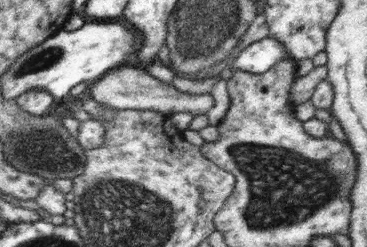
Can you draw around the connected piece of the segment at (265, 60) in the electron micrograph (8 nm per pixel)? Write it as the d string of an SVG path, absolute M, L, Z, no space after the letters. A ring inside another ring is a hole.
M264 38L240 48L233 59L232 67L246 73L261 74L275 67L289 54L281 42L274 38Z

